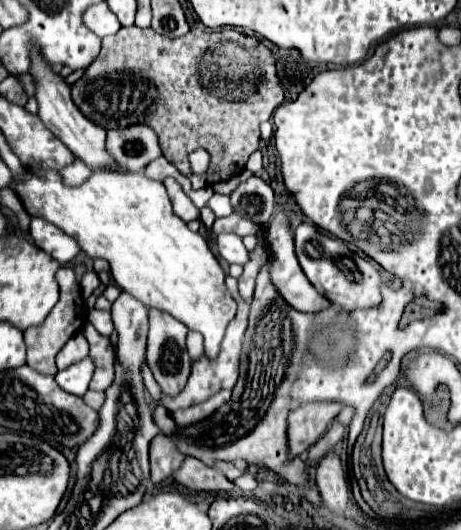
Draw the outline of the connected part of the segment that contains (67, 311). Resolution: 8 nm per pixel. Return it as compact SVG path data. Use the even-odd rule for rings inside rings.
M60 267L56 273L56 281L60 285L60 301L48 313L44 323L40 323L36 327L28 327L24 331L24 341L26 341L26 349L28 349L28 365L46 375L56 375L56 371L58 371L56 363L54 363L56 353L86 323L86 305L84 305L84 299L80 293L80 283L78 283L74 271L70 267Z

